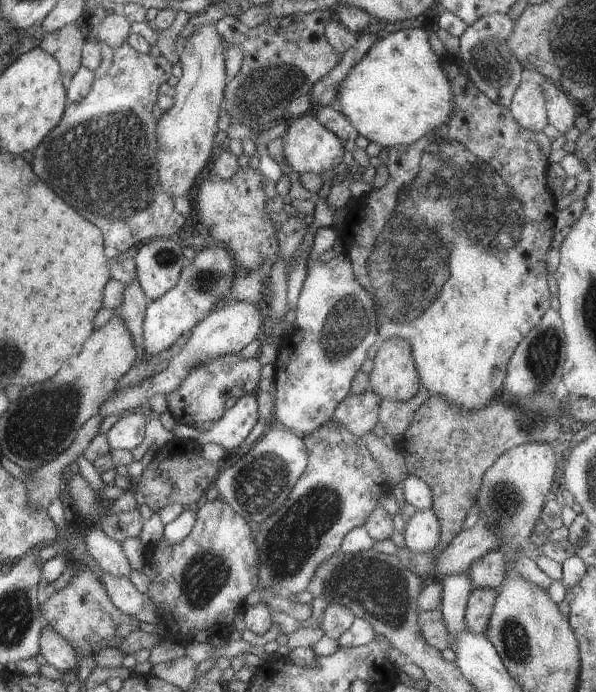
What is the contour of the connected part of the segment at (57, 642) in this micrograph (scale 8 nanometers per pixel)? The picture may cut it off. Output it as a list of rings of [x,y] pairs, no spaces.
[[[44,626],[40,634],[40,654],[48,664],[55,666],[61,673],[77,671],[79,667],[76,651],[60,636],[52,626]]]

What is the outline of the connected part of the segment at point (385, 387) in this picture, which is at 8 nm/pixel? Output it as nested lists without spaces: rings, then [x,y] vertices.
[[[394,336],[379,344],[373,362],[370,386],[382,399],[406,402],[420,390],[420,374],[406,340]]]

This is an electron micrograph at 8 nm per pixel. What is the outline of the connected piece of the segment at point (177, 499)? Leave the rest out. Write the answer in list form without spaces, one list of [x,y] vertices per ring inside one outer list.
[[[194,438],[176,439],[164,443],[155,452],[138,478],[134,478],[133,486],[144,496],[145,503],[158,512],[169,504],[180,504],[186,508],[197,507],[205,497],[205,493],[215,484],[218,464],[210,462],[202,456],[202,444]]]

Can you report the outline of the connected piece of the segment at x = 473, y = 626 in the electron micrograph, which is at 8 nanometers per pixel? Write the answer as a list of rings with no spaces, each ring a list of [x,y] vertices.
[[[475,588],[470,593],[466,607],[466,624],[474,634],[488,636],[489,620],[499,591],[492,588]]]

